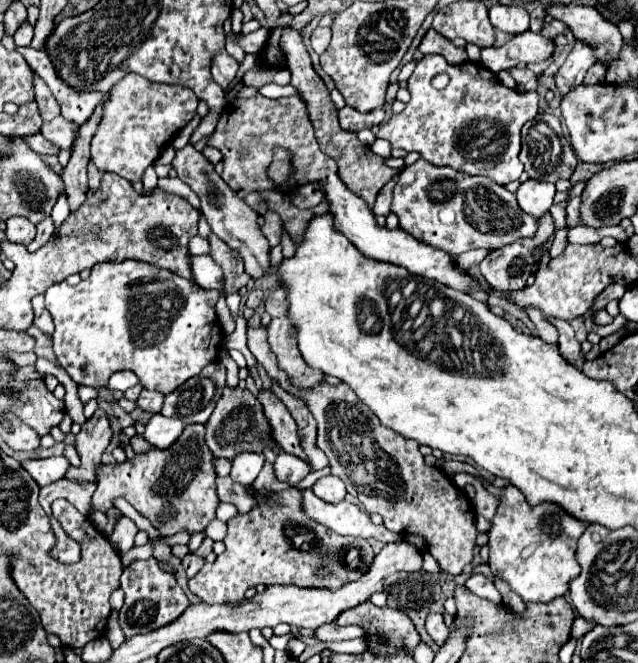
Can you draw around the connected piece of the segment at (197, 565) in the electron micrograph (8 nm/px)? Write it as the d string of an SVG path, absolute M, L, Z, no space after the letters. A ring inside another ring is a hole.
M188 554L184 560L182 560L182 566L188 574L188 578L194 578L198 574L198 570L204 566L204 558L196 556L196 554Z

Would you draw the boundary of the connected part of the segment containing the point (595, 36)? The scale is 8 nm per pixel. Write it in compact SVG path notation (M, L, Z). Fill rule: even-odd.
M546 4L546 14L562 20L574 32L574 38L588 44L594 50L596 62L610 68L622 50L622 34L618 26L608 24L600 18L594 8L576 6L576 4Z

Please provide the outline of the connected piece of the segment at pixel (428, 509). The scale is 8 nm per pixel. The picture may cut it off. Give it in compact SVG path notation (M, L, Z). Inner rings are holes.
M248 324L246 336L250 352L258 364L264 366L268 376L278 382L282 390L304 400L314 414L318 422L318 446L326 452L332 474L346 484L348 494L358 498L368 514L380 514L388 530L420 534L442 572L458 576L462 568L472 562L478 536L474 526L476 514L464 492L458 490L440 468L424 464L416 440L408 440L384 428L374 412L356 398L348 384L332 386L320 382L312 388L296 388L288 374L278 366L276 354L268 346L266 326L254 328Z

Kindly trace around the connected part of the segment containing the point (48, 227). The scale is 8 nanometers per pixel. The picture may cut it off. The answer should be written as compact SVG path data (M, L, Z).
M48 218L48 220L42 220L42 222L40 222L36 228L38 228L38 234L36 234L34 242L26 246L26 250L28 250L28 252L36 252L38 248L42 248L42 246L44 246L44 244L50 240L50 236L52 236L52 232L54 232L52 218Z

